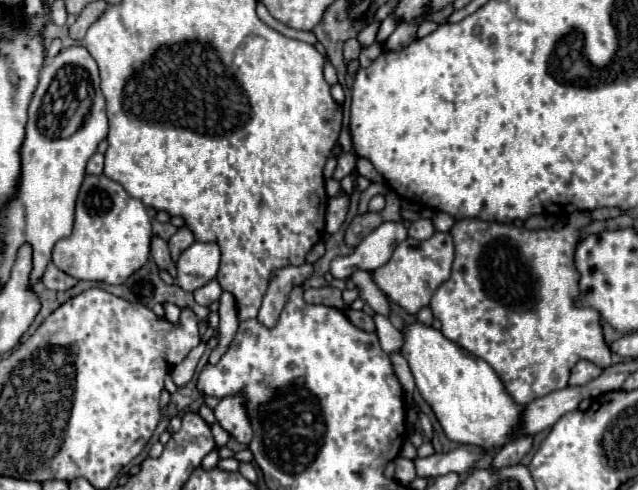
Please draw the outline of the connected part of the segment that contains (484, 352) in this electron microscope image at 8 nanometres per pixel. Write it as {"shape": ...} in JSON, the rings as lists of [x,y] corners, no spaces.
{"shape":[[[577,211],[561,229],[529,231],[525,227],[477,219],[461,219],[451,229],[455,261],[451,277],[431,299],[431,311],[449,341],[461,345],[495,369],[515,403],[527,405],[529,401],[545,397],[545,393],[567,387],[570,371],[581,359],[593,361],[601,365],[601,369],[611,367],[611,351],[603,339],[599,313],[573,305],[573,299],[579,295],[579,273],[573,265],[573,249],[577,237],[591,221],[589,211]]]}

